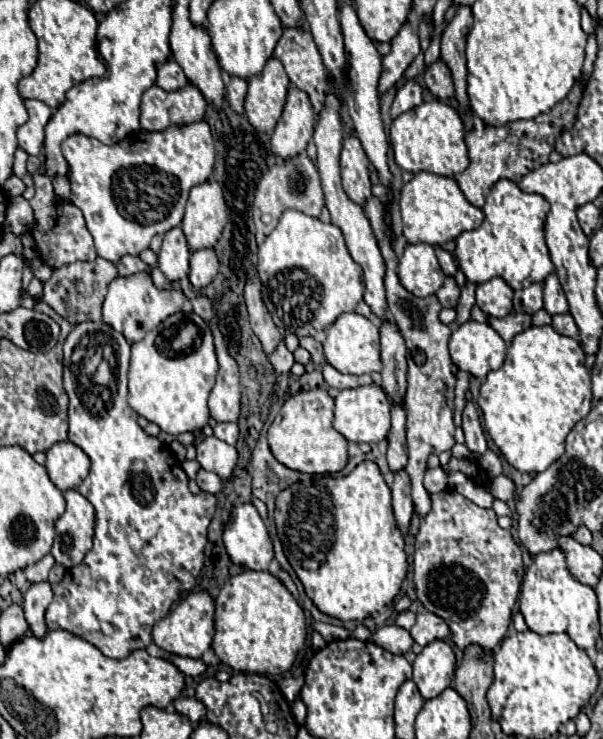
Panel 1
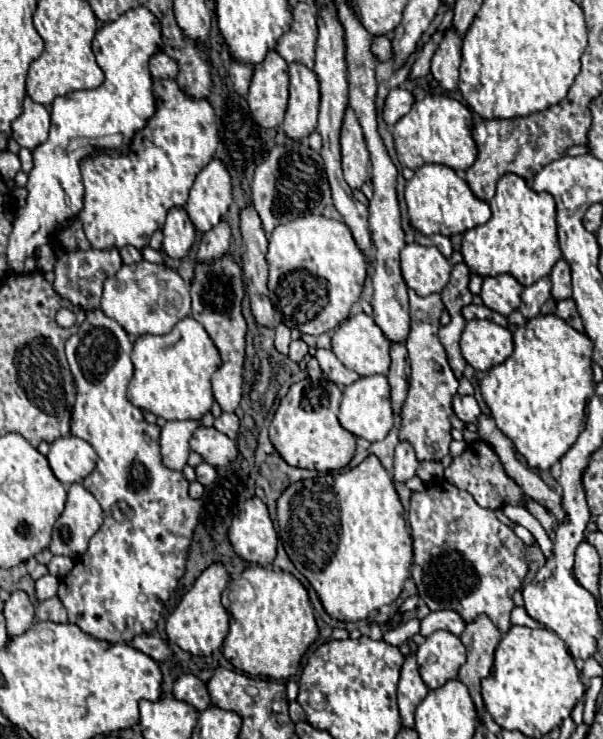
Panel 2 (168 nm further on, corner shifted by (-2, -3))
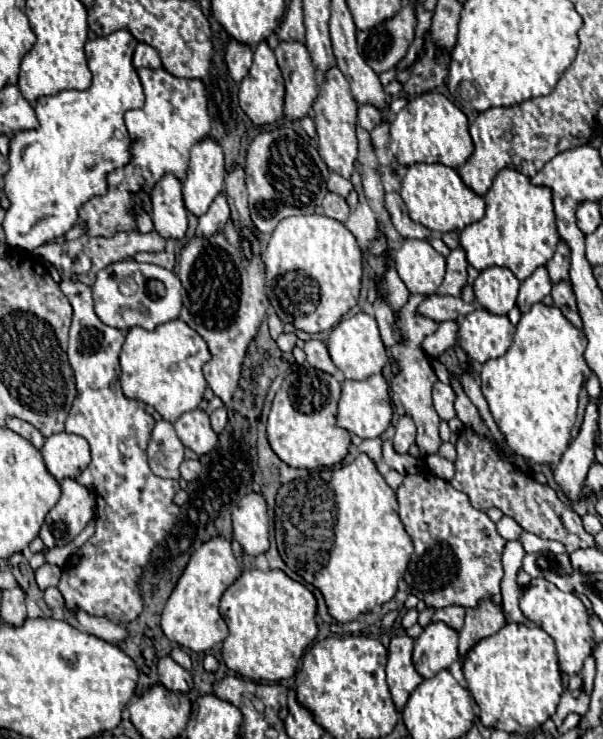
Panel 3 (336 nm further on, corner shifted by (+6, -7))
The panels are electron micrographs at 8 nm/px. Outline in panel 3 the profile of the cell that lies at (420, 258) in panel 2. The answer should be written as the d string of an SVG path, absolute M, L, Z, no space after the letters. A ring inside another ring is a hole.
M405 240L393 254L395 270L411 294L435 294L445 278L445 258L423 240Z

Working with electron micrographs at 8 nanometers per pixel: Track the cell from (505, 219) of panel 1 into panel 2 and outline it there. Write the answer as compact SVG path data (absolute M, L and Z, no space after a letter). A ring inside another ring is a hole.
M505 174L499 180L489 206L493 216L485 224L463 234L461 254L471 272L481 276L497 276L505 272L515 276L523 286L531 286L547 276L561 258L553 196L547 192L535 192L517 174Z

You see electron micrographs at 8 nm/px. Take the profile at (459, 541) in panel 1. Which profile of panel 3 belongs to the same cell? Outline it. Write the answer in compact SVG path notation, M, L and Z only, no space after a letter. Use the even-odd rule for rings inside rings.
M423 470L405 476L397 500L399 518L415 546L405 572L411 594L435 610L447 606L475 608L481 600L501 602L501 554L507 542L497 534L493 520L471 506L467 494Z

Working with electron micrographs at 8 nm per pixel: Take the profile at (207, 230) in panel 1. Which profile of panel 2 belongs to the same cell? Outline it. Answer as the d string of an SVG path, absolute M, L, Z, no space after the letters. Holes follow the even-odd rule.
M213 158L197 174L185 210L199 232L211 230L231 204L231 174L227 166Z

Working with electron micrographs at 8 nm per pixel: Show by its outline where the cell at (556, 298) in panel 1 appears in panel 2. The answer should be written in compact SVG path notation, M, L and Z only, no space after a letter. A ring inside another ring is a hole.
M559 258L559 262L551 270L551 282L553 282L553 298L565 300L571 298L571 266L565 258Z

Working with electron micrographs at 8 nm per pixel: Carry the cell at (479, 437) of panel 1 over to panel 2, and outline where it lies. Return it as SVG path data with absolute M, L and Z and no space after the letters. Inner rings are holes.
M461 394L453 396L453 412L463 422L475 422L475 418L481 414L477 400L473 396L461 396Z

